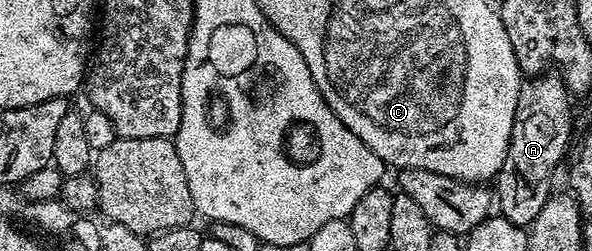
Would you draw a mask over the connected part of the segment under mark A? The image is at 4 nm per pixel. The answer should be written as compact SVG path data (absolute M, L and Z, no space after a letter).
M552 72L529 77L521 85L506 160L502 160L502 168L494 179L499 217L510 220L510 224L521 228L531 226L534 216L538 216L553 193L552 173L559 168L572 138L572 110L568 107L568 98L570 91L563 78Z

